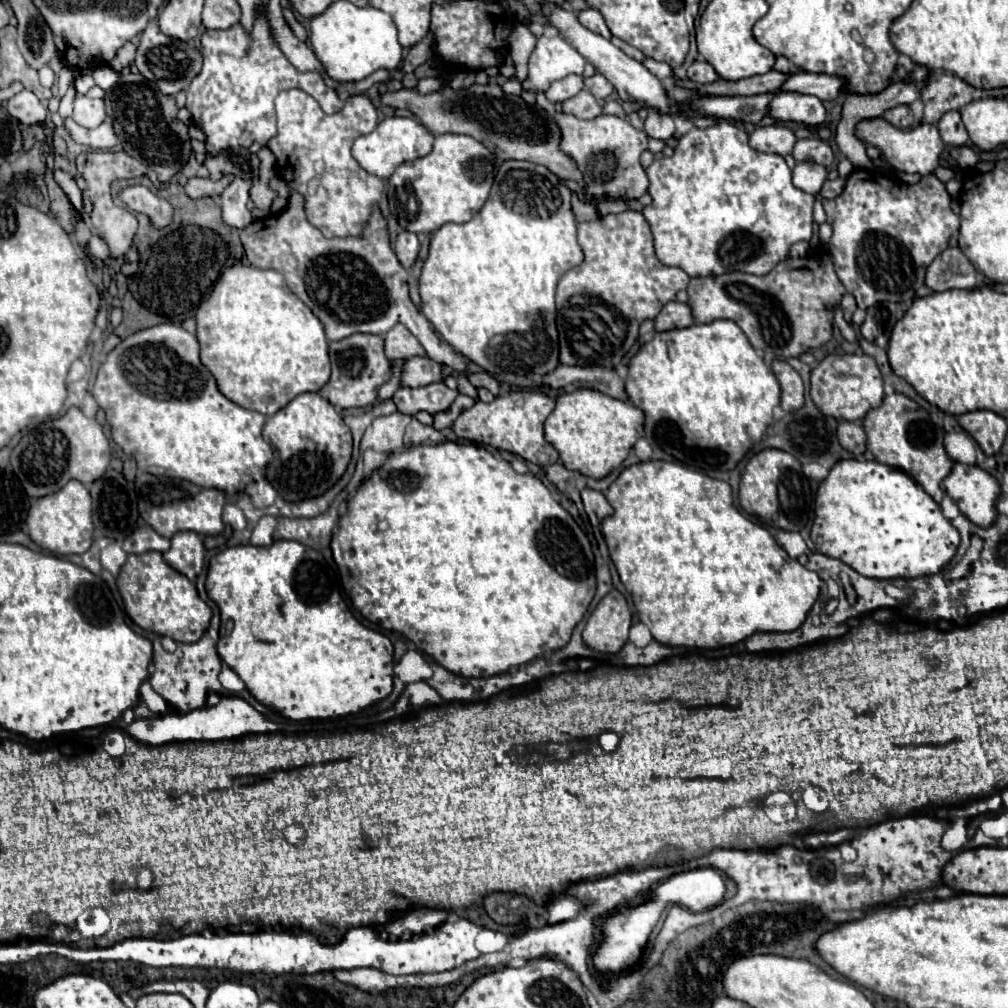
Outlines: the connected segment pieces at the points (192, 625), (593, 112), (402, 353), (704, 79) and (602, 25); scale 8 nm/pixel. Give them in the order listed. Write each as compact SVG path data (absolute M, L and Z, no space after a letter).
M145 552L145 554L129 554L123 564L117 586L125 604L129 618L141 626L143 630L153 630L155 634L169 636L175 642L195 642L199 640L211 620L211 608L199 598L195 584L187 580L187 576L175 572L165 560L161 560L161 552Z
M581 90L577 96L563 102L563 112L573 114L577 118L597 118L601 114L601 102L587 90Z
M395 324L395 328L385 334L385 354L389 360L407 360L411 356L425 356L425 348L403 324Z
M695 60L687 68L687 76L689 76L689 80L693 80L697 84L711 84L711 82L719 80L719 74L715 72L715 68L711 64L707 64L705 60Z
M587 8L587 10L581 10L579 14L579 22L585 26L585 28L589 28L591 32L597 32L597 34L601 34L603 38L611 38L611 32L609 32L609 28L607 28L607 22L605 22L605 18L603 18L603 14L599 12L599 10L593 10L593 8Z

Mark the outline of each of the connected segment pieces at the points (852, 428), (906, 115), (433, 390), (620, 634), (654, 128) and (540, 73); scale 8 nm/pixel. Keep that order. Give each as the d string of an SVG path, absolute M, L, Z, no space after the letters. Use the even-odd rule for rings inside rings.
M839 422L837 438L845 450L855 454L855 458L863 458L867 442L865 442L865 430L859 422Z
M895 106L891 110L885 110L883 118L891 124L895 124L897 128L907 128L913 124L913 118L911 118L911 110L909 106Z
M433 382L421 388L399 388L393 396L393 402L399 412L415 416L421 410L437 414L447 410L457 396L457 390L449 390L443 382Z
M611 590L589 616L583 630L583 642L597 652L619 652L627 642L629 626L629 604L619 590Z
M649 110L649 116L645 120L645 132L649 138L659 138L659 140L671 138L675 134L673 116L661 114L657 110Z
M543 34L529 56L529 76L523 80L523 88L545 92L553 82L563 80L569 74L581 76L583 68L583 56L579 56L567 40L559 34Z

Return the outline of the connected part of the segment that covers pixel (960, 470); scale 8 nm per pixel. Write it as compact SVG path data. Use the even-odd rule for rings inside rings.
M955 462L941 486L973 524L987 526L991 520L995 520L999 482L989 472L981 470L979 466Z

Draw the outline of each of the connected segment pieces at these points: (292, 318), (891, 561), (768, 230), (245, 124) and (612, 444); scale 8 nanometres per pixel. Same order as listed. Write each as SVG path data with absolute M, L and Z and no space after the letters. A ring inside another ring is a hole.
M237 264L237 266L231 266L227 270L223 270L221 278L217 280L211 296L197 308L197 340L201 344L201 360L203 364L211 370L211 374L215 376L217 384L219 384L219 390L229 398L233 400L235 404L247 408L247 410L257 410L257 412L263 412L265 416L271 416L275 414L277 410L281 410L287 402L291 402L295 396L303 394L303 392L319 392L319 388L329 380L331 376L331 366L329 366L329 354L327 354L327 338L325 338L325 330L323 330L323 324L319 322L319 318L315 318L315 314L287 288L283 276L275 270L259 270L255 266L243 266L243 264Z
M839 460L829 470L829 476L819 484L817 490L811 536L819 552L845 562L867 578L879 580L933 576L955 556L959 546L959 532L941 514L939 504L907 474L875 460Z
M717 118L713 126L709 128L691 128L685 136L679 138L675 150L673 150L673 156L667 156L667 158L655 158L653 164L645 170L647 172L647 178L649 178L649 194L653 198L653 202L649 206L645 206L643 210L643 216L645 220L649 222L651 226L651 232L653 232L653 238L655 238L655 252L659 256L659 260L665 264L665 266L677 266L677 268L683 268L689 276L719 276L719 274L725 274L725 272L747 272L747 274L757 274L757 276L763 276L767 274L771 268L775 268L781 260L785 260L789 256L789 248L791 244L799 242L799 240L809 240L811 238L811 226L813 226L813 202L815 198L799 188L793 186L791 182L791 170L789 166L785 164L783 156L775 156L775 154L765 154L765 152L755 152L751 146L749 146L749 140L747 140L747 132L733 126L731 122L723 120L723 118Z
M261 12L251 32L245 32L241 24L233 24L227 30L205 30L201 36L201 52L203 72L187 90L187 110L191 112L195 126L205 132L205 144L211 156L235 146L249 148L253 142L265 146L277 134L273 100L281 90L305 90L319 102L325 114L335 114L345 104L333 88L325 86L319 74L299 72L285 58Z
M591 388L561 394L557 406L545 420L545 440L559 452L565 468L591 478L603 478L611 470L619 468L641 436L643 412L639 408Z

